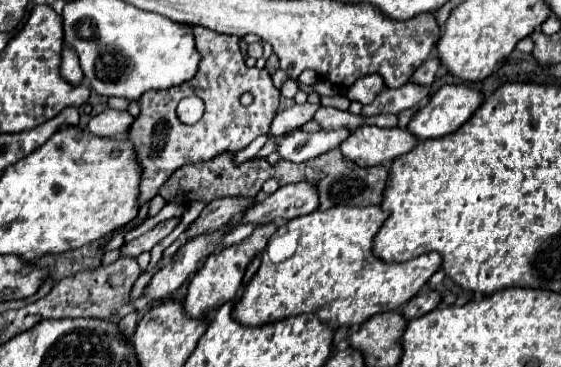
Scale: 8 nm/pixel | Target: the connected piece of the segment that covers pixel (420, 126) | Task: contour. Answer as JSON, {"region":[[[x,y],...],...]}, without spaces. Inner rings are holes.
{"region":[[[465,84],[443,86],[431,96],[427,106],[417,110],[417,114],[407,124],[407,130],[417,140],[441,138],[467,122],[481,102],[483,96]]]}

